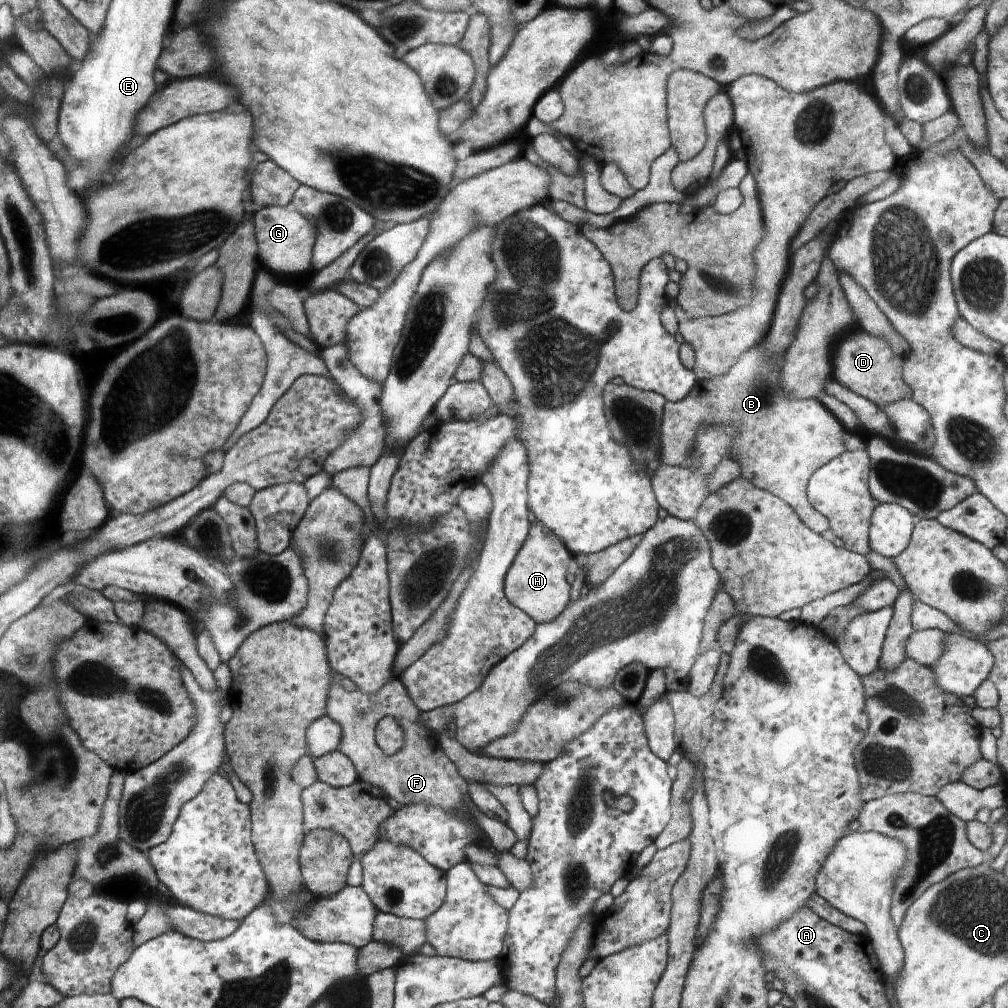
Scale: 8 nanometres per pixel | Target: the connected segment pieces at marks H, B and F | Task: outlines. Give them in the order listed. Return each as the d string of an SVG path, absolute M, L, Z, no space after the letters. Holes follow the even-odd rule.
M540 521L531 524L527 540L520 547L504 579L503 591L513 605L523 609L535 623L551 623L558 619L570 600L570 584L566 580L570 564L567 546Z
M760 341L740 358L728 375L698 382L681 401L667 401L661 422L661 462L685 465L698 424L716 415L722 424L733 426L728 458L740 464L740 476L787 501L808 528L822 534L830 527L830 521L809 503L807 484L823 464L846 452L843 434L847 430L817 399L790 400L778 386L781 370L776 370L778 364L772 364L774 358L766 350L770 350L766 342Z
M334 671L332 678L326 715L341 726L343 738L337 750L350 758L359 773L358 778L382 789L397 806L427 804L447 811L455 807L472 827L478 825L465 803L467 780L443 751L437 732L421 719L422 710L412 700L400 678L392 678L372 696L358 689L348 691ZM387 716L395 718L405 734L404 746L393 755L384 754L375 741L377 722Z

